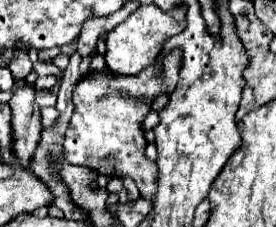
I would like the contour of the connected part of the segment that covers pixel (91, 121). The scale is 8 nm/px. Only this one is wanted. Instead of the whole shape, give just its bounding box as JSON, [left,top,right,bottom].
[63,48,183,200]

